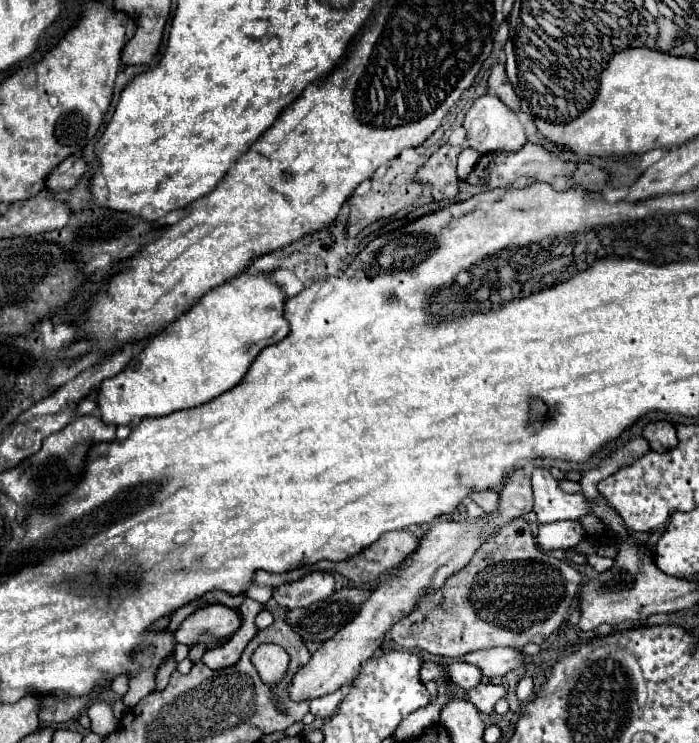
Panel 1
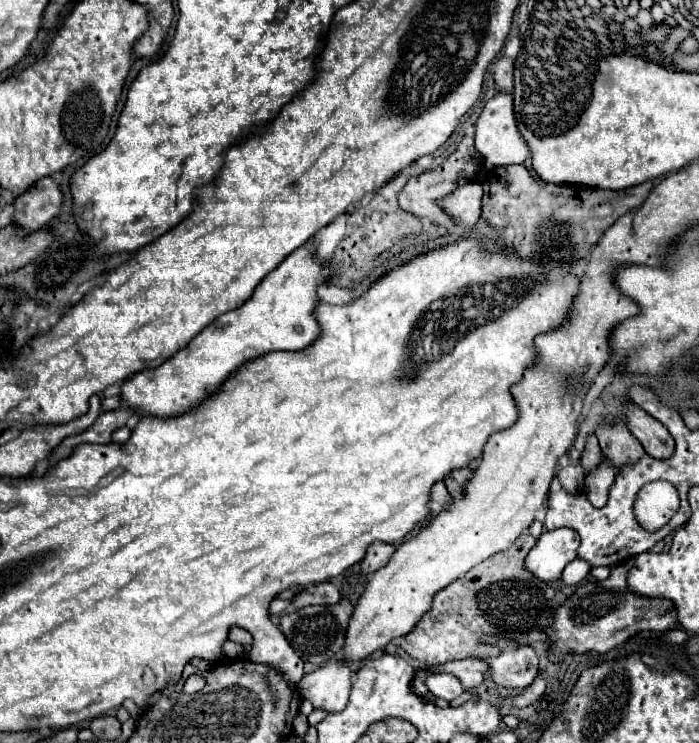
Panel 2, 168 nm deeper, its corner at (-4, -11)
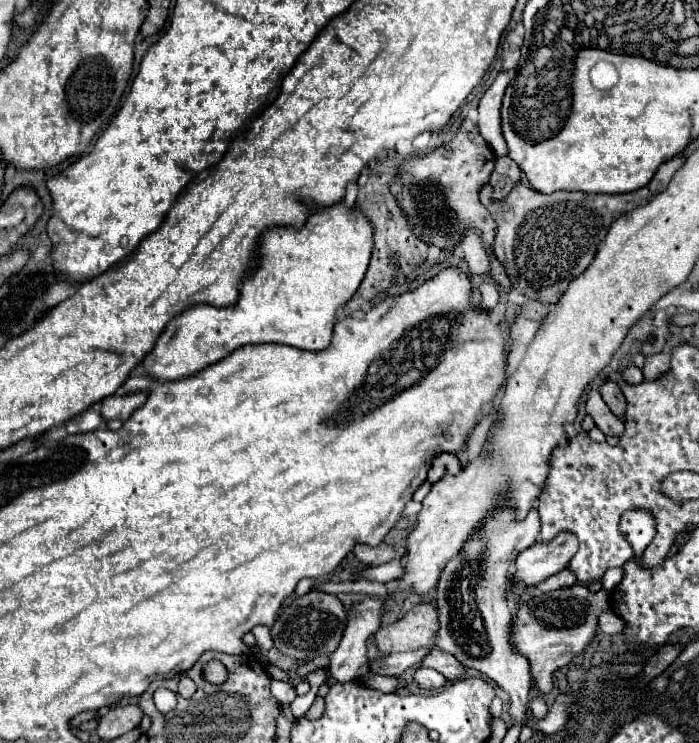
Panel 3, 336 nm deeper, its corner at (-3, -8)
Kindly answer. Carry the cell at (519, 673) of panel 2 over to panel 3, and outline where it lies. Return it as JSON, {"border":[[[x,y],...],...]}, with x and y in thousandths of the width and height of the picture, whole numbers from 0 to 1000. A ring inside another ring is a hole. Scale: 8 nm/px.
{"border":[[[760,686],[757,694],[745,705],[722,705],[722,700],[705,700],[694,716],[682,716],[677,727],[665,735],[665,743],[660,748],[651,748],[637,762],[637,770],[631,773],[631,786],[625,786],[625,816],[631,821],[631,848],[625,856],[625,869],[634,878],[648,880],[665,899],[682,902],[691,910],[711,918],[714,926],[720,926],[731,937],[731,966],[734,972],[748,972],[757,958],[757,929],[760,929],[760,894],[757,888],[742,880],[734,872],[734,826],[722,808],[722,786],[731,778],[731,756],[740,751],[740,746],[760,732],[765,732],[771,721],[771,692],[768,686]]]}

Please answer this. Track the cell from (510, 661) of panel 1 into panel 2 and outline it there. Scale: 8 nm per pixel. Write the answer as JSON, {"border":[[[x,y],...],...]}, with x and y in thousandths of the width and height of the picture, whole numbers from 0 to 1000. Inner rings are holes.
{"border":[[[658,887],[649,892],[635,892],[627,898],[615,898],[618,906],[644,906],[664,922],[664,927],[675,927],[698,911],[698,895],[690,887]]]}

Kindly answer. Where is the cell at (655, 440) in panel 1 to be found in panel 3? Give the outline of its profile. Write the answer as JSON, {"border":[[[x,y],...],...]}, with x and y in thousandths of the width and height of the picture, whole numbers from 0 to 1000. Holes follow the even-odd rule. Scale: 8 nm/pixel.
{"border":[[[874,514],[863,517],[863,520],[860,520],[860,533],[863,533],[863,538],[868,541],[868,546],[874,549],[874,555],[880,555],[888,565],[894,565],[897,541],[894,541],[894,533],[891,533],[886,517],[883,517],[883,514],[880,514],[880,517],[874,517]]]}

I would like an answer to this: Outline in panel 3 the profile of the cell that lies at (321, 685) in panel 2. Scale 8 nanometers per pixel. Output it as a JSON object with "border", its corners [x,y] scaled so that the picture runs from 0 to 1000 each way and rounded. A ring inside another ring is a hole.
{"border":[[[528,805],[511,813],[514,826],[499,829],[494,856],[485,872],[476,878],[471,888],[471,907],[482,918],[511,915],[516,907],[528,904],[528,886],[525,886],[525,859],[539,851],[542,832],[548,826],[548,808]]]}

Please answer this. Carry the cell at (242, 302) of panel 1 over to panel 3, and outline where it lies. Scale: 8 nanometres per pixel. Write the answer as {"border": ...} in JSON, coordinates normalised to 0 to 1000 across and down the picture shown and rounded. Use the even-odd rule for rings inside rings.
{"border":[[[491,275],[465,280],[465,285],[454,285],[454,291],[445,291],[442,301],[425,312],[413,307],[393,307],[391,312],[379,312],[379,323],[373,323],[376,342],[371,345],[368,363],[348,380],[339,409],[333,415],[282,412],[253,425],[253,431],[245,431],[242,441],[236,441],[219,471],[202,487],[207,506],[227,514],[262,511],[319,485],[333,471],[351,463],[393,460],[428,471],[468,468],[474,463],[479,420],[505,398],[505,393],[511,393],[511,385],[522,371],[522,361],[528,358],[531,334],[534,323],[528,299],[522,296],[522,291],[516,291],[516,285],[511,285],[508,280],[494,280]]]}

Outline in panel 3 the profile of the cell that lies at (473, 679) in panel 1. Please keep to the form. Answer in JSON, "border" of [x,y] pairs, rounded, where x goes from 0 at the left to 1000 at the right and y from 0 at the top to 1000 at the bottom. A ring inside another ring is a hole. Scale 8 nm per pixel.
{"border":[[[597,899],[591,913],[605,929],[614,929],[614,931],[625,931],[625,929],[637,926],[637,921],[639,921],[637,910],[631,910],[625,902],[617,902],[617,899]]]}

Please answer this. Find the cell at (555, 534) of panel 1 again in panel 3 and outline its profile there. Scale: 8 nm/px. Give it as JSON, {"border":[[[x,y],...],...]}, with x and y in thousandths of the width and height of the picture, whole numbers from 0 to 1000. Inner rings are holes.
{"border":[[[800,716],[785,729],[765,729],[740,748],[734,778],[751,789],[771,786],[811,764],[825,738],[828,732],[820,716]]]}

